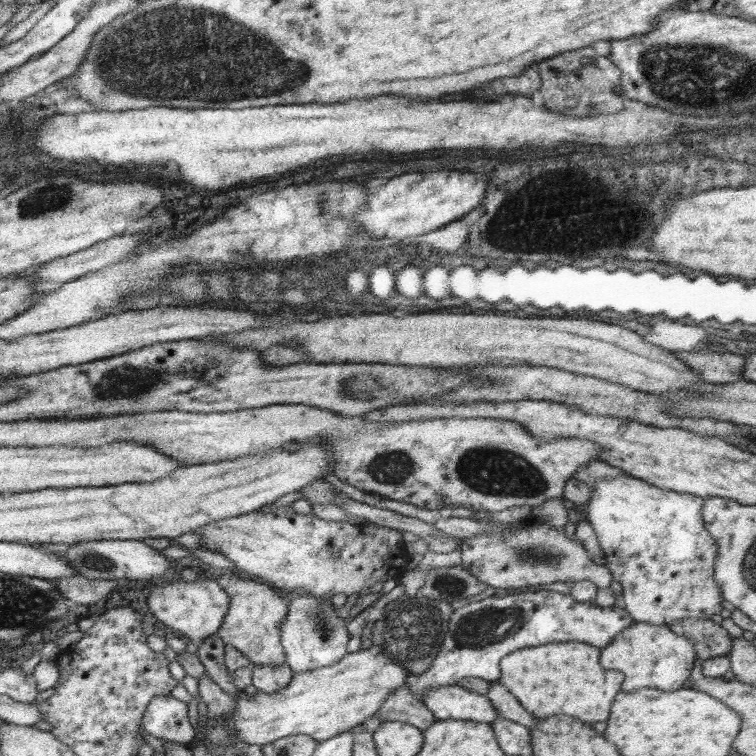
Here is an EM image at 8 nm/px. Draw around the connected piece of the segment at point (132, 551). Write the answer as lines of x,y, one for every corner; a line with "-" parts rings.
95,540
79,542
75,545
46,543
36,546
40,550
49,550
63,556
72,565
79,576
90,580
144,580
144,578
160,578
172,567
176,567
174,560
166,559
161,550
146,545
137,540

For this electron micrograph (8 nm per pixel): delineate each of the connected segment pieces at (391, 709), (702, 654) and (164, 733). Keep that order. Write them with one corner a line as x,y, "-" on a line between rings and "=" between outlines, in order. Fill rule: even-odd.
407,683
393,690
380,706
376,714
384,721
400,721
417,726
425,731
433,722
438,721
432,711
426,708
421,700
416,700
410,692
=
683,618
668,628
678,636
688,638
695,646
696,656
702,660
728,655
734,640
721,625
710,619
=
167,695
154,697
141,721
146,732
156,738
173,743
188,744
195,736
195,729
188,718
184,702

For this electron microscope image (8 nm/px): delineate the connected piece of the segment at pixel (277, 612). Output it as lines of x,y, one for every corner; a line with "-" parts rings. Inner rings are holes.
222,574
215,580
230,595
230,608
222,621
217,636
223,644
238,649
251,663
257,665
284,665
286,655
280,641
280,630
288,614
289,597
268,583
256,578
241,579
236,574

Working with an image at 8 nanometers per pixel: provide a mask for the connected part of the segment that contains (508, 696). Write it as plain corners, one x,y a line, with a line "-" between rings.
495,681
490,685
485,696
490,699
490,703
502,718
513,720
529,729
535,727
537,718
528,713
503,684

